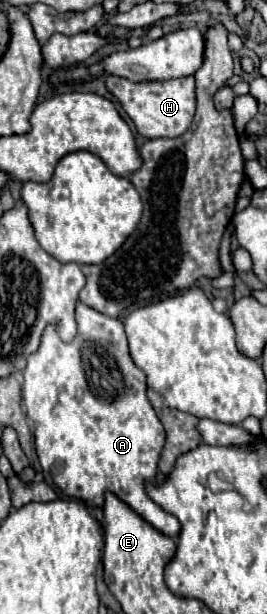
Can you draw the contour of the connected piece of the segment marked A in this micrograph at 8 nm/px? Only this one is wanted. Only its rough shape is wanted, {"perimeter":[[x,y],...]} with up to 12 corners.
{"perimeter":[[81,302],[23,370],[39,464],[67,496],[155,506],[165,430],[123,322]]}

